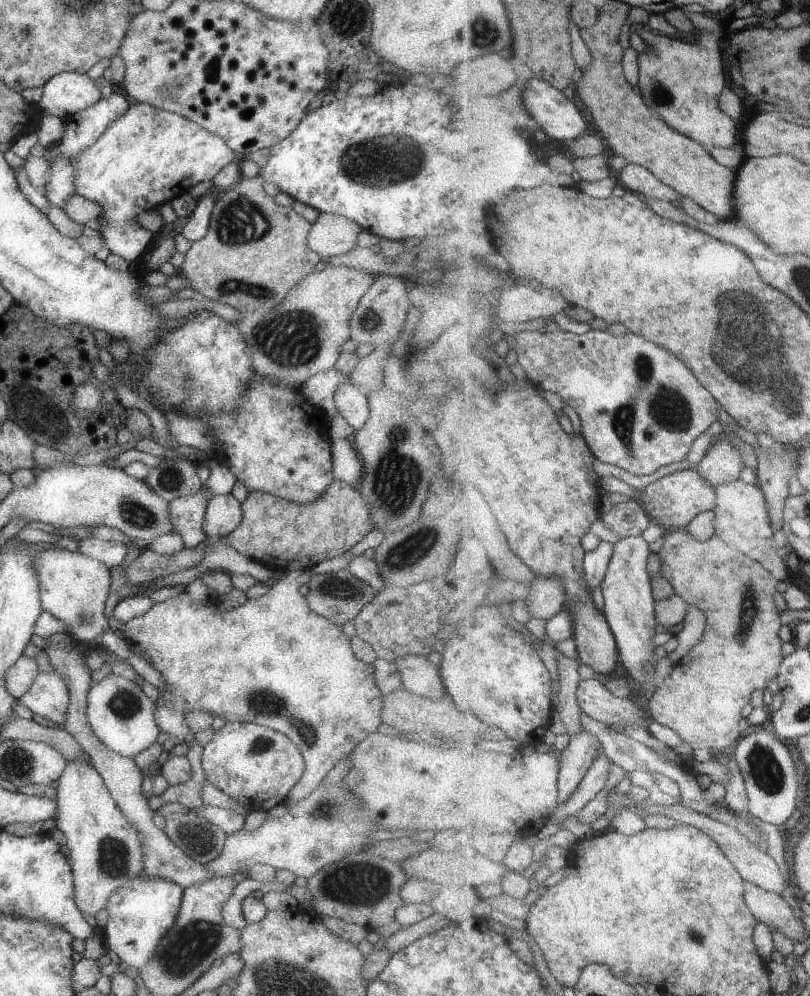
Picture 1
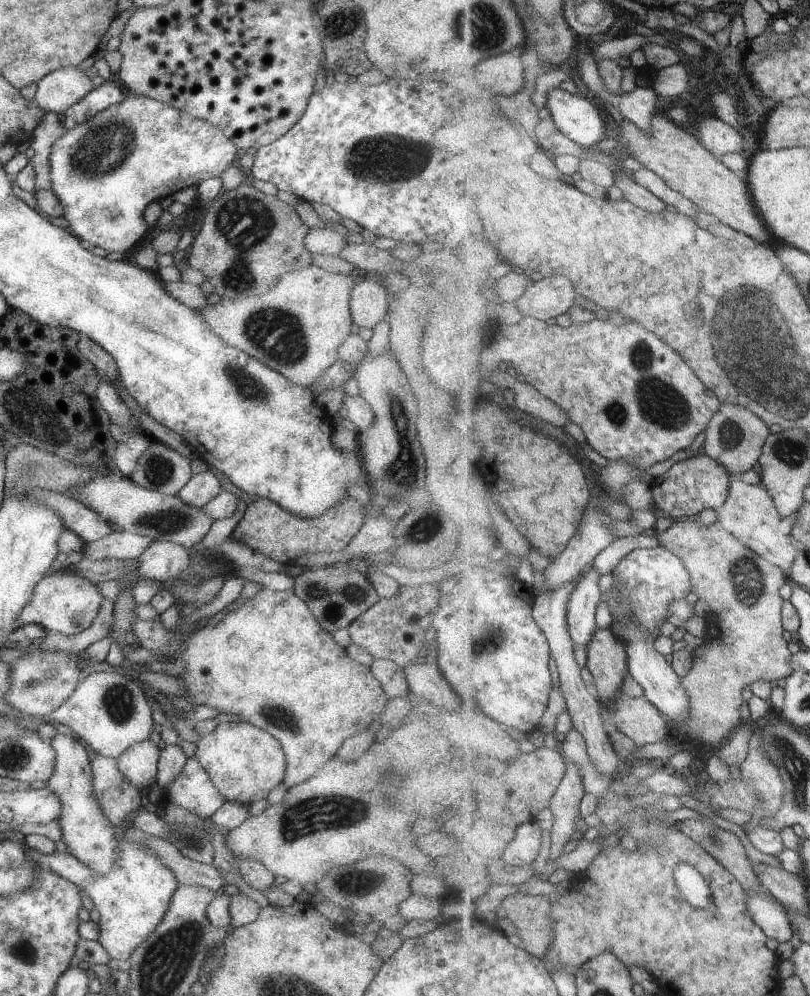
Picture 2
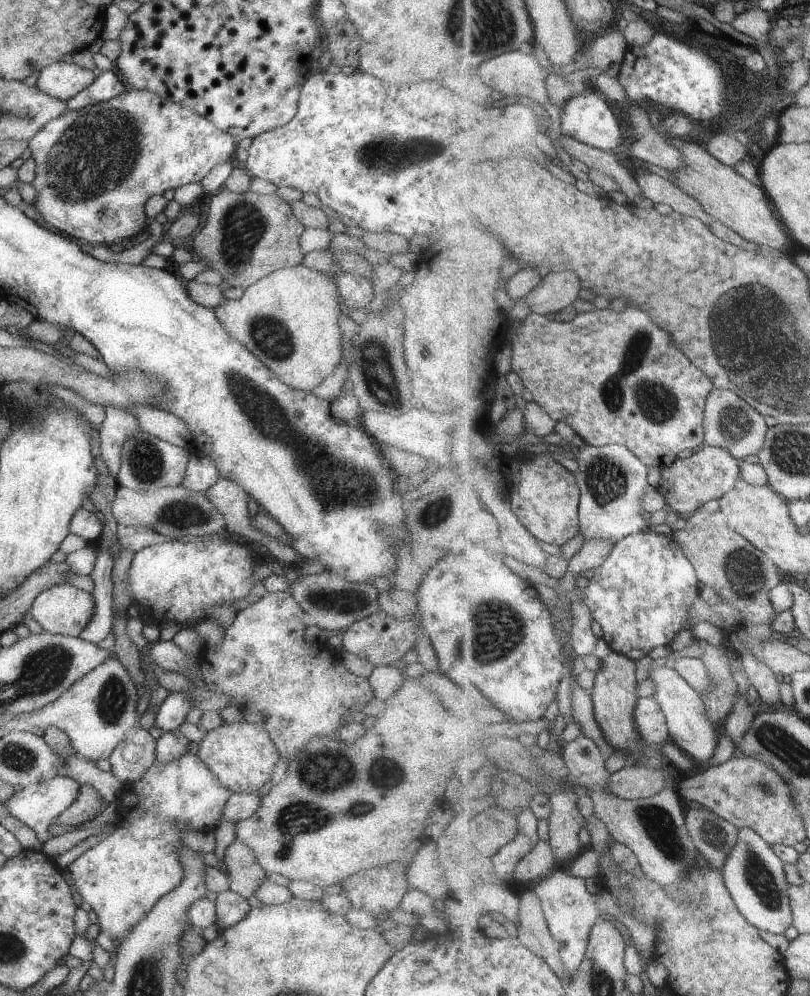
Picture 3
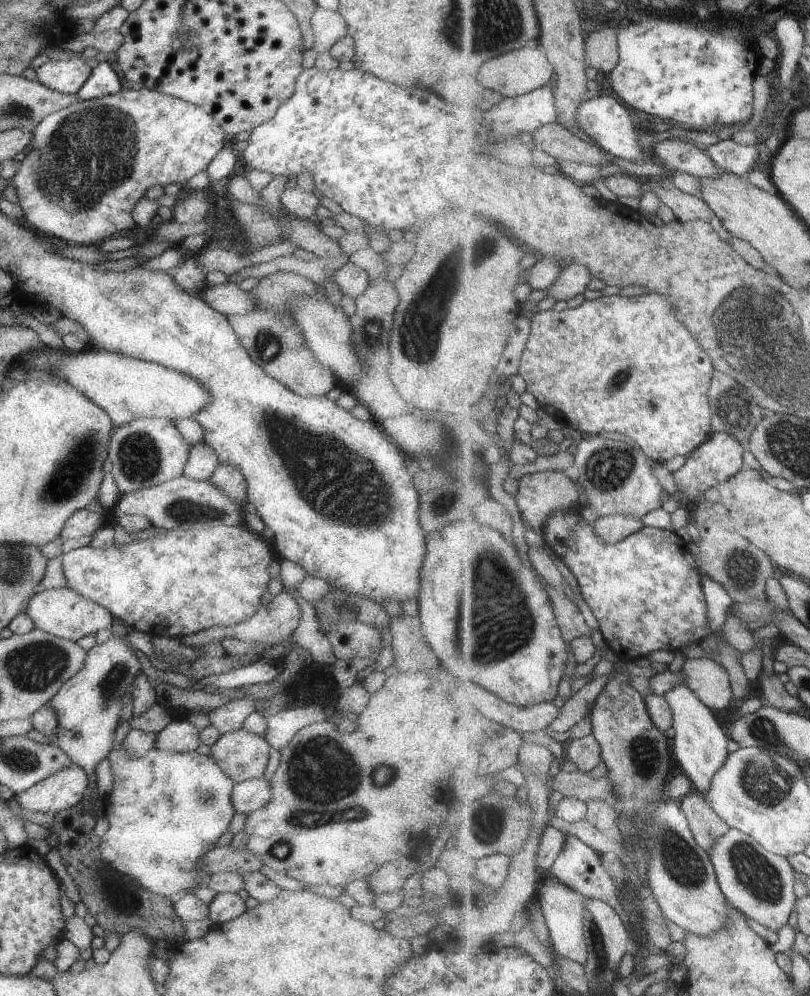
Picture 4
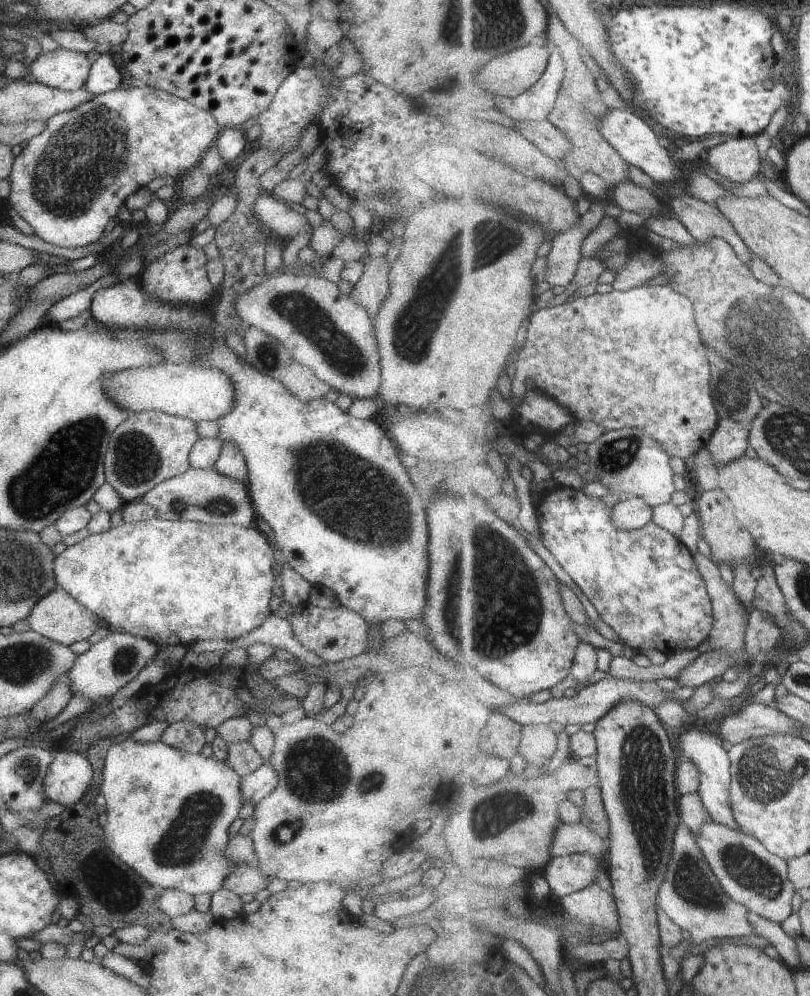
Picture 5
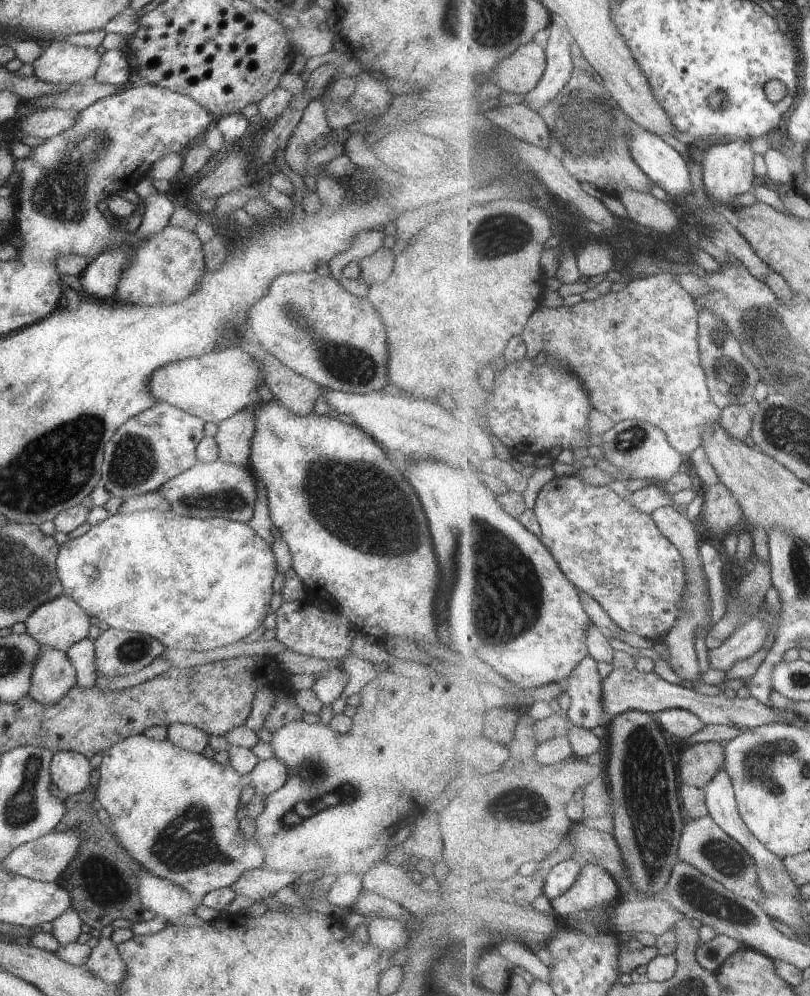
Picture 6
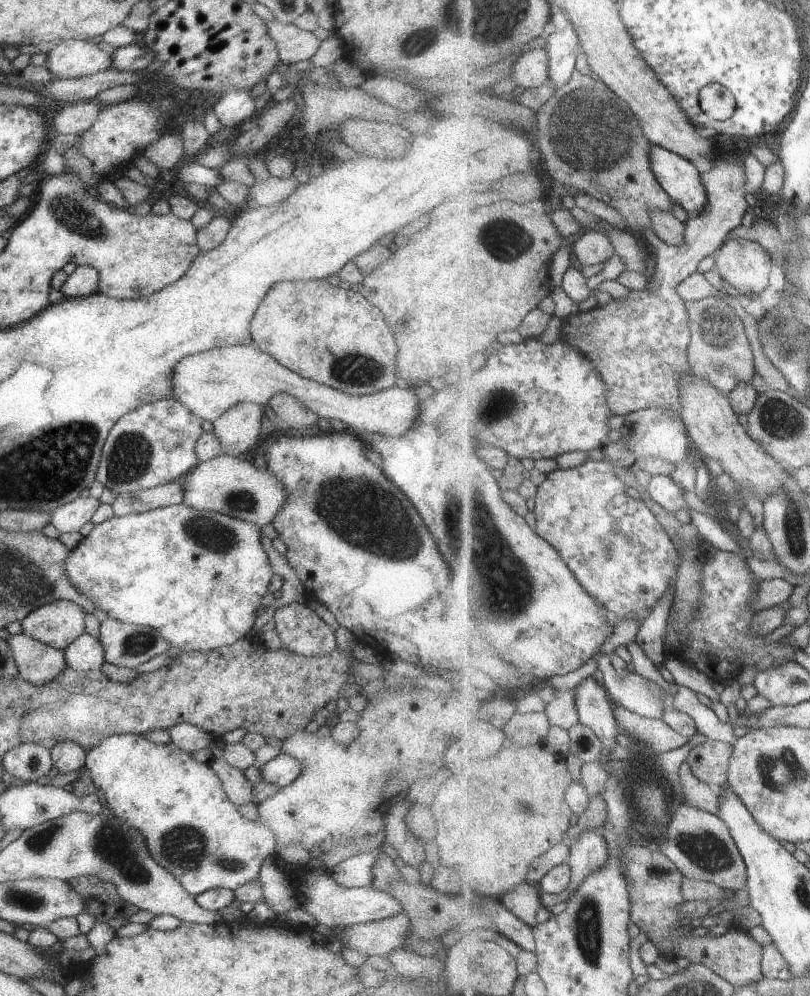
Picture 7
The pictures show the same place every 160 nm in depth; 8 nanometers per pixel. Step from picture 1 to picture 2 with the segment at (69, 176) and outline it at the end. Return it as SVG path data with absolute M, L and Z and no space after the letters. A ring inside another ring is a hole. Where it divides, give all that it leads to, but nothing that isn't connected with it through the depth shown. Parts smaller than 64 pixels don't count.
M46 112L38 120L37 126L34 126L33 134L28 139L29 146L33 149L33 157L29 160L34 167L34 186L37 191L49 190L51 188L49 153L52 144L62 135L67 128L60 123L57 113Z

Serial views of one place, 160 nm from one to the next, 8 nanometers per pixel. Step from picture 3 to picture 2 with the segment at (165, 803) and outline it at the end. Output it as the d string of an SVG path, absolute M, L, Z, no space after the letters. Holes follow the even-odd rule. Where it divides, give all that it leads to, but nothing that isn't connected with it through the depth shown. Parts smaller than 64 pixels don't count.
M187 757L181 772L160 790L160 805L171 802L205 818L213 814L225 798L218 793L197 759ZM118 840L116 860L106 875L96 875L87 866L71 856L59 851L44 855L26 850L34 864L41 864L53 874L76 884L91 898L99 913L99 936L97 942L105 949L109 958L128 960L131 953L143 942L163 918L174 890L179 886L174 874L160 864L159 859L147 847Z

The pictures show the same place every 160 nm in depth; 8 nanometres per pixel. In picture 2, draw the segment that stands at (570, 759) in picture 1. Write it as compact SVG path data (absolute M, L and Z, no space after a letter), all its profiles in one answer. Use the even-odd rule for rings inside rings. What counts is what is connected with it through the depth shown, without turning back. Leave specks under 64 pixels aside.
M567 760L566 765L566 775L549 808L554 816L553 827L550 830L551 848L553 854L558 857L569 842L571 834L575 832L575 818L579 816L582 798L587 794L582 770L573 761Z

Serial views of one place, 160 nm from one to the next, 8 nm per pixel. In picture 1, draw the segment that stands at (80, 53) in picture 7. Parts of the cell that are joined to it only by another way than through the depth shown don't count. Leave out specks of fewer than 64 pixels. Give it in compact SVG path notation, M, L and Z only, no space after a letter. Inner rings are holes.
M61 71L52 76L42 88L40 100L36 102L41 116L53 115L68 119L100 99L93 79L85 73Z

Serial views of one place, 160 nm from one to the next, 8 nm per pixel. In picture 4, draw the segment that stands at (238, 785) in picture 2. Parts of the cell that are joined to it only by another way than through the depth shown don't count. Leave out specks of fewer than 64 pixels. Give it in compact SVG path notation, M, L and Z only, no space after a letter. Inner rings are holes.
M243 727L236 731L229 731L219 735L219 738L210 746L211 758L217 763L221 772L229 777L234 783L246 781L247 779L259 779L263 776L263 770L267 766L267 758L269 758L269 748L264 737L256 735Z

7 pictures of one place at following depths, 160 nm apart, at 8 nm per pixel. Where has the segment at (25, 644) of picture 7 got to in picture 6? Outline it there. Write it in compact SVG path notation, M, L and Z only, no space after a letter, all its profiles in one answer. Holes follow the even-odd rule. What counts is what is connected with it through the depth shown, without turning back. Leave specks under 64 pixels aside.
M43 647L30 676L28 695L49 706L76 684L76 670L63 651Z

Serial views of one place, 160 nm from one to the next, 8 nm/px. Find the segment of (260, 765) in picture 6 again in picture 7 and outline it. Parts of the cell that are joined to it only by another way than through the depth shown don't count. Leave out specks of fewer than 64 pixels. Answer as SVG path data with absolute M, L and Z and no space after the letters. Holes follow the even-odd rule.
M282 751L269 762L259 767L261 779L264 782L275 784L280 788L290 784L303 770L303 763L295 756L289 756Z

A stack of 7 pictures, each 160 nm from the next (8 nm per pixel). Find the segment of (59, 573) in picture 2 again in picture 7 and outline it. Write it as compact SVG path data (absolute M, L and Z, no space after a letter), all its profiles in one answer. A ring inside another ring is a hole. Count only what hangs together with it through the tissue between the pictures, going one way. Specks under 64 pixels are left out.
M59 599L28 612L25 618L20 620L22 633L54 649L64 650L74 638L84 632L84 613L77 603Z

